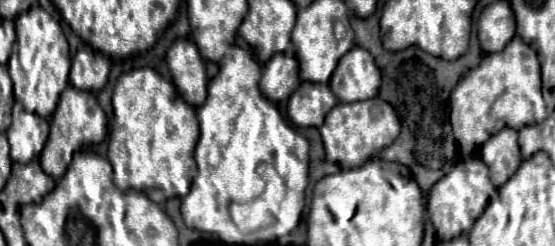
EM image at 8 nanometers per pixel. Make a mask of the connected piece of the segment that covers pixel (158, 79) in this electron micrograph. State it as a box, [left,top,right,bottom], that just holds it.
[108,67,198,203]

